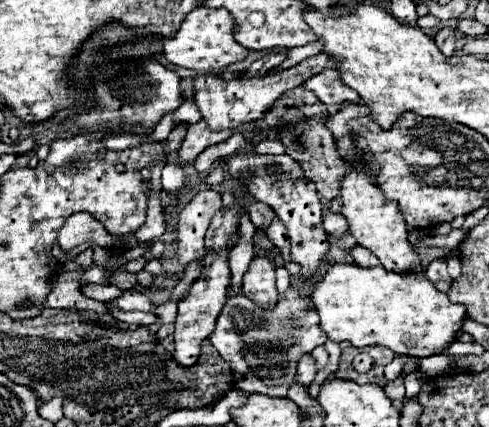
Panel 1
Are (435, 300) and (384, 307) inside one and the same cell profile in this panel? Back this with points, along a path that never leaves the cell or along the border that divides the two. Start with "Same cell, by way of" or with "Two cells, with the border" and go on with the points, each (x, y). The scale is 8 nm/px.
Same cell, by way of (402, 303)

